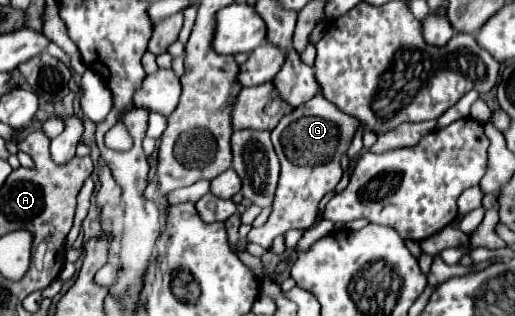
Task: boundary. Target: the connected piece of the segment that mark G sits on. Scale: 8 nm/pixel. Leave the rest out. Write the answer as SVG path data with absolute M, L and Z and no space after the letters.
M320 93L278 123L278 127L272 131L272 143L282 169L274 199L274 211L262 227L248 233L252 243L270 249L276 235L284 235L288 229L308 229L316 223L320 199L342 179L340 157L346 153L358 123L360 121L356 117L338 111L338 107L326 101Z

